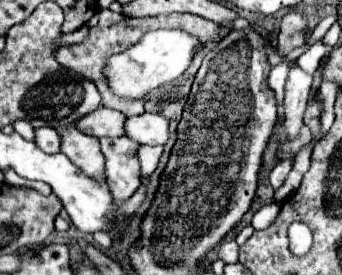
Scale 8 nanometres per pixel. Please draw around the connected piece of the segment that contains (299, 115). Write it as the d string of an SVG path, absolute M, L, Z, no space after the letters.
M297 65L289 69L289 79L285 85L285 119L283 119L283 129L287 139L297 139L299 129L303 127L303 113L307 105L307 97L311 93L313 77L301 71Z

